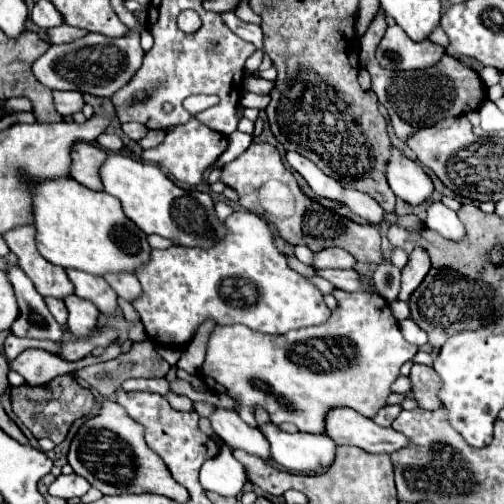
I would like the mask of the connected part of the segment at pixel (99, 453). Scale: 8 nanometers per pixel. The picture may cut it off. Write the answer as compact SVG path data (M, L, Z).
M106 399L100 413L88 419L76 433L70 445L68 463L74 473L82 475L92 487L100 489L104 495L120 493L156 493L170 497L178 503L188 503L188 491L176 479L170 477L164 461L148 447L144 439L144 427L134 423L134 419L118 403Z

